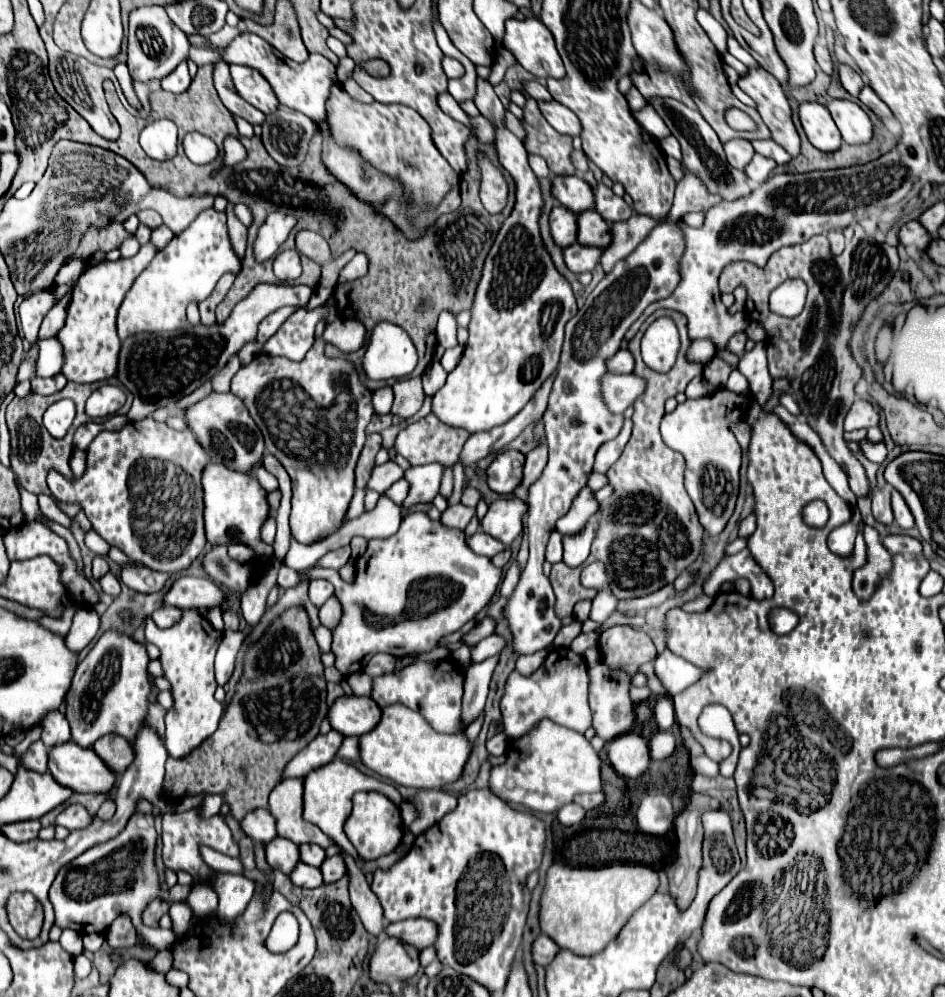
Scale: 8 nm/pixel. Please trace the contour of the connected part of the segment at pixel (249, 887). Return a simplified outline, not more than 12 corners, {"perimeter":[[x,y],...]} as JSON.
{"perimeter":[[216,872],[212,888],[220,898],[212,916],[234,920],[254,894],[248,878]]}

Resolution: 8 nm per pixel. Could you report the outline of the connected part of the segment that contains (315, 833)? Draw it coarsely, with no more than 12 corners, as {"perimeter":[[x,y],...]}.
{"perimeter":[[286,778],[268,810],[276,832],[296,844],[334,846],[302,818],[302,778]]}

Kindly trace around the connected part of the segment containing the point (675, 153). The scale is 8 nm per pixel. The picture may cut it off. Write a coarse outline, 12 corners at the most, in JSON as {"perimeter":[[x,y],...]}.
{"perimeter":[[674,136],[660,140],[668,156],[682,160],[680,144]]}

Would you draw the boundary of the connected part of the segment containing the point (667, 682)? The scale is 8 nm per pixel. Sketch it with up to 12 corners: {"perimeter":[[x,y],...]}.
{"perimeter":[[664,650],[654,674],[670,696],[698,682],[702,670]]}

